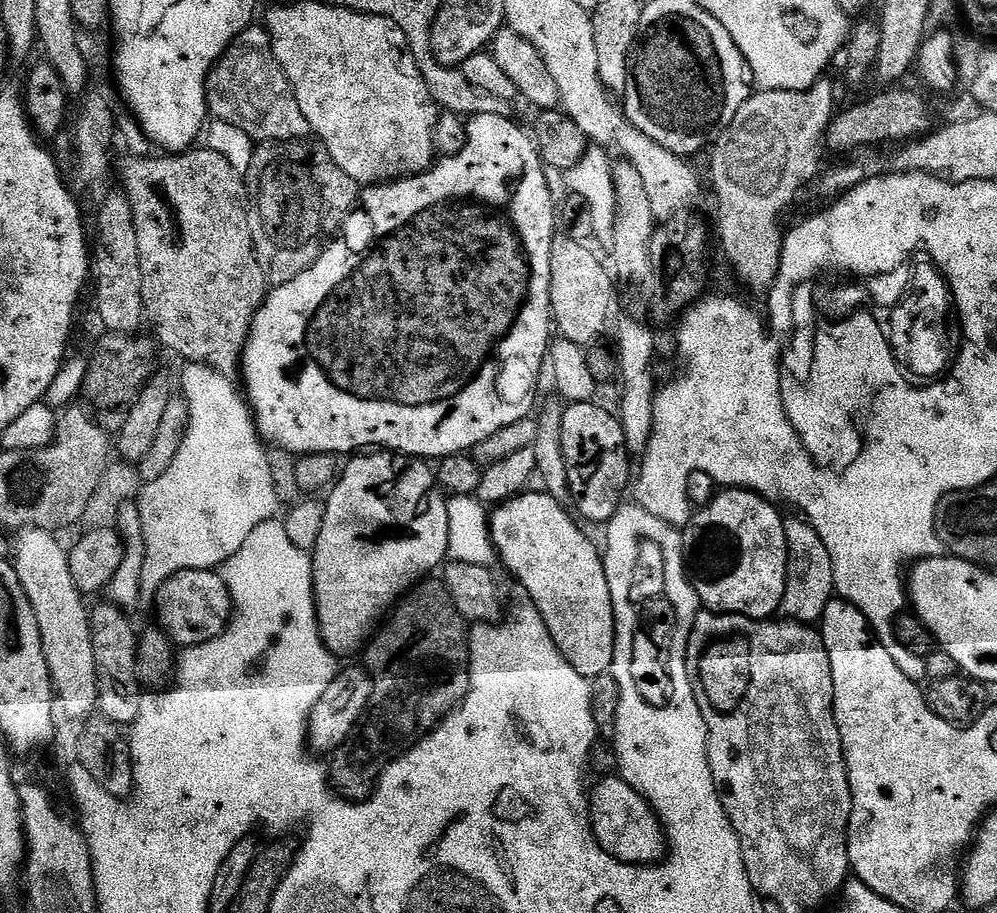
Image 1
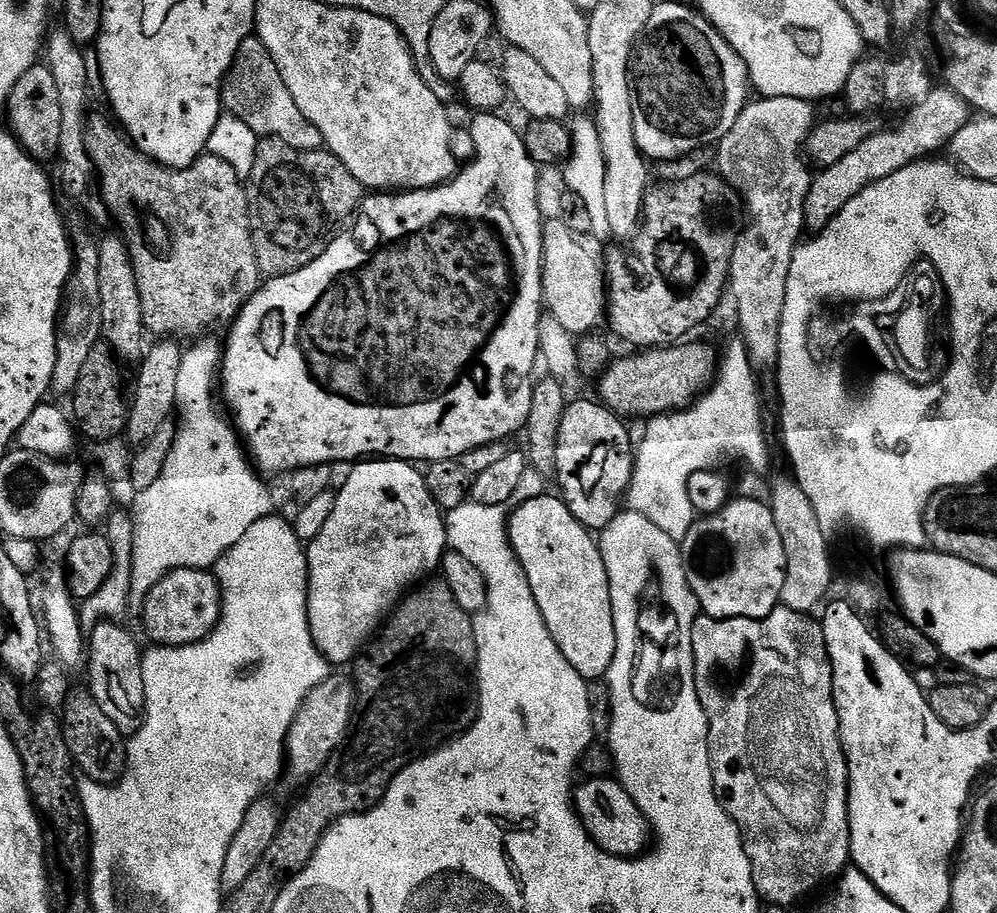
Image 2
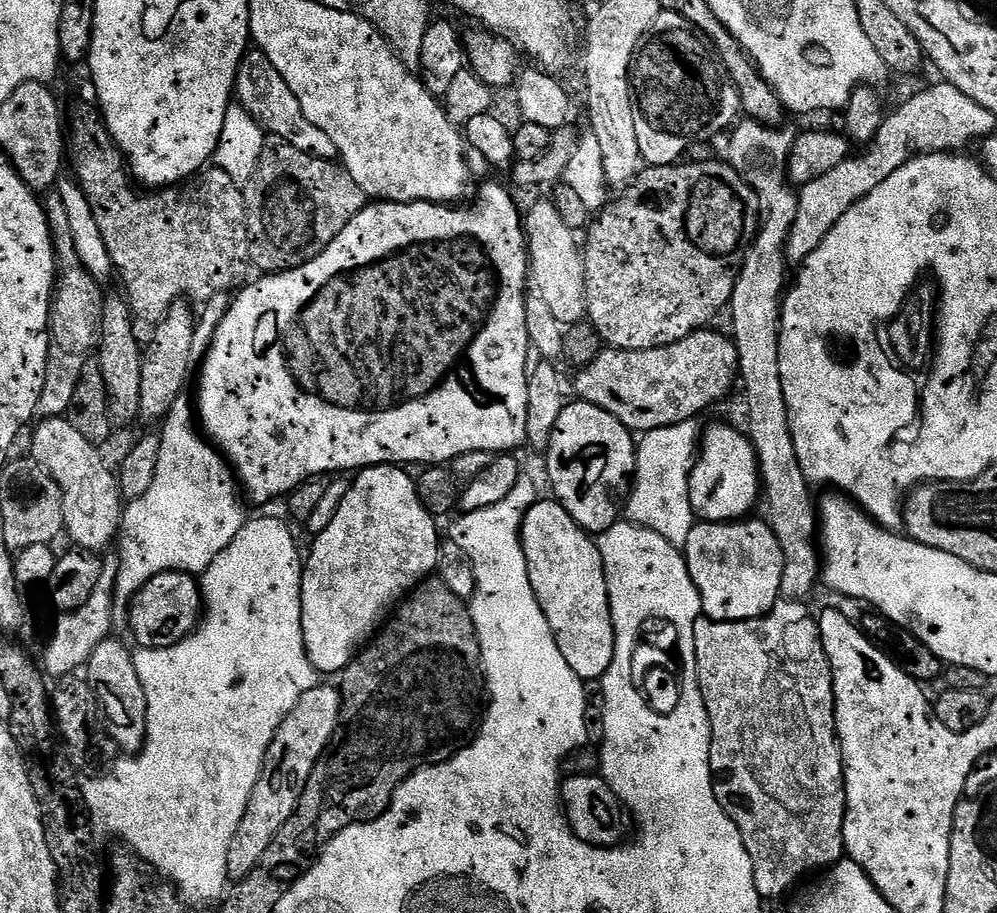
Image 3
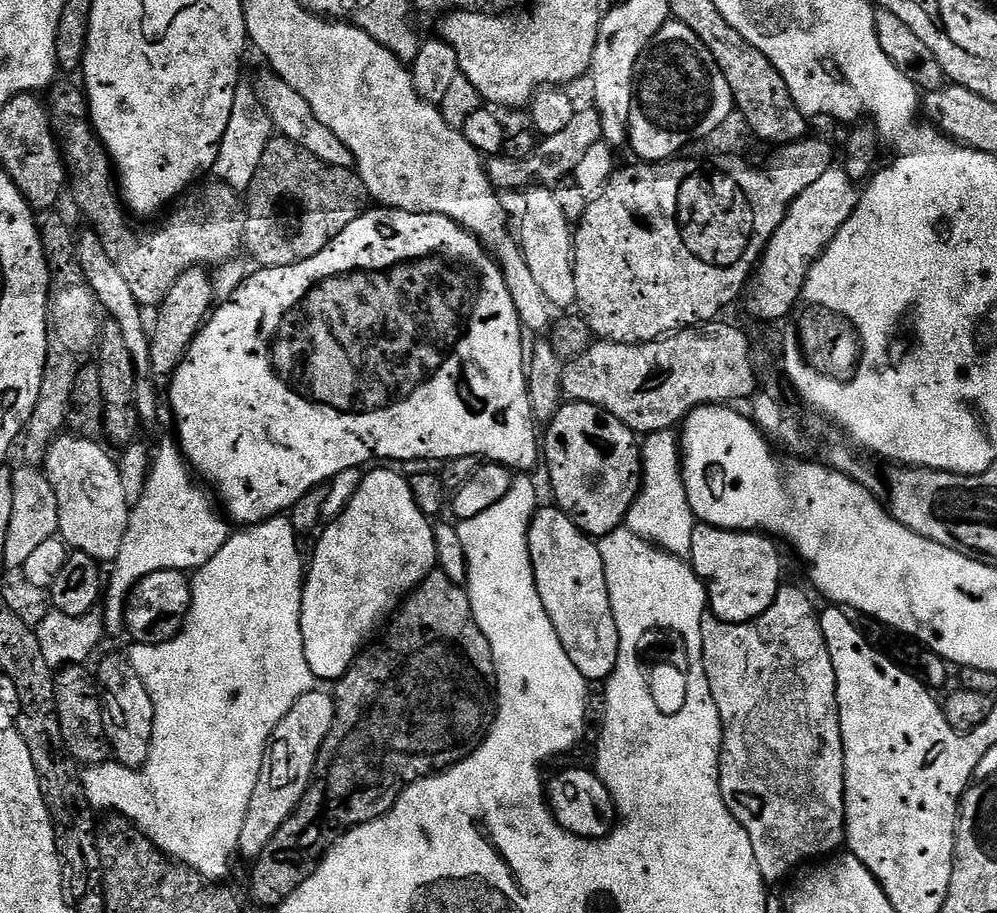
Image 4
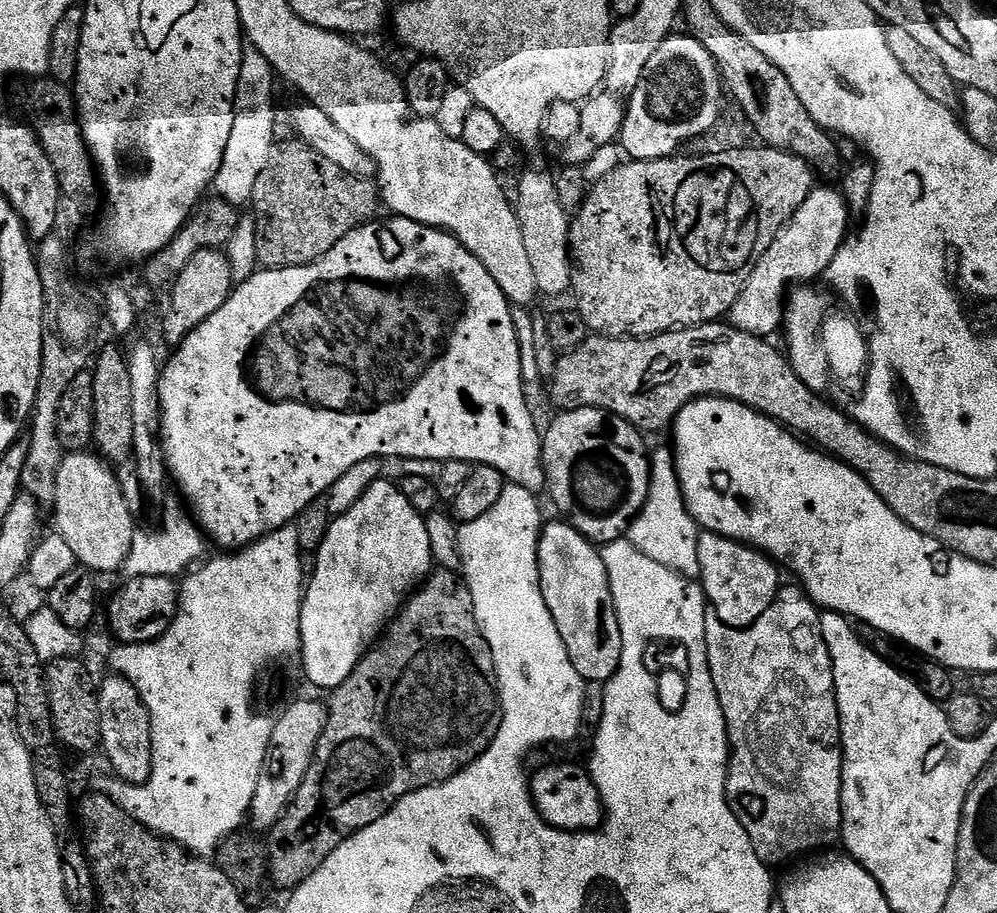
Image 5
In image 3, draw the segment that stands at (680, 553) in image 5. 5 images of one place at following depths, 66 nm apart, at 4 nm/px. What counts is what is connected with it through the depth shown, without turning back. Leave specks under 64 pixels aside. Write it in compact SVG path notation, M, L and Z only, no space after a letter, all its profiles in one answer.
M687 420L674 426L659 428L653 432L645 432L639 437L636 449L636 475L630 489L630 495L626 500L626 516L631 523L641 524L646 530L654 530L654 534L662 534L666 542L682 546L686 538L690 538L690 527L667 528L668 520L680 524L683 520L691 521L694 513L690 494L688 493L688 476L692 472L692 466L698 456L698 441L702 436L702 428L699 428L696 420Z

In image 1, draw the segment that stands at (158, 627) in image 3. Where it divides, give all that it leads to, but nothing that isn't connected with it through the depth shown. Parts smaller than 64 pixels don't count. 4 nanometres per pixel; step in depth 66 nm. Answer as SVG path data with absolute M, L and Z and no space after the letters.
M211 568L182 570L174 574L158 590L154 601L156 620L160 631L181 649L193 648L210 642L224 633L232 622L232 595L219 571Z

